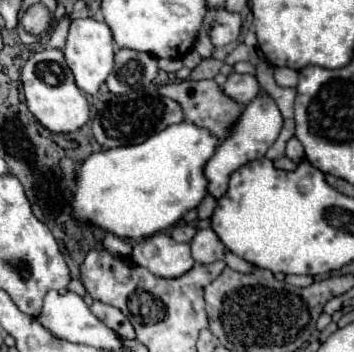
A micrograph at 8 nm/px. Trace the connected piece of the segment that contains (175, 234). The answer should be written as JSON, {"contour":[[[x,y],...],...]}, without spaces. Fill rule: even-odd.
{"contour":[[[176,224],[170,232],[170,236],[176,240],[176,242],[190,242],[190,238],[196,234],[196,228],[190,226],[190,224]]]}

